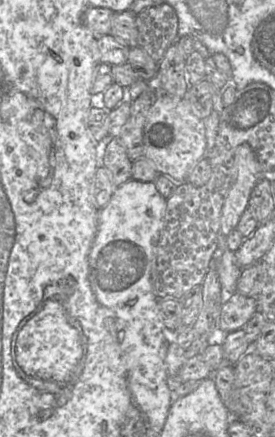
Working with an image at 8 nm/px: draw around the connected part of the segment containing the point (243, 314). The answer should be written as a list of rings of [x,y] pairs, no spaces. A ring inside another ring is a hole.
[[[234,293],[231,299],[221,306],[219,329],[225,333],[237,331],[244,327],[256,311],[256,298]]]

